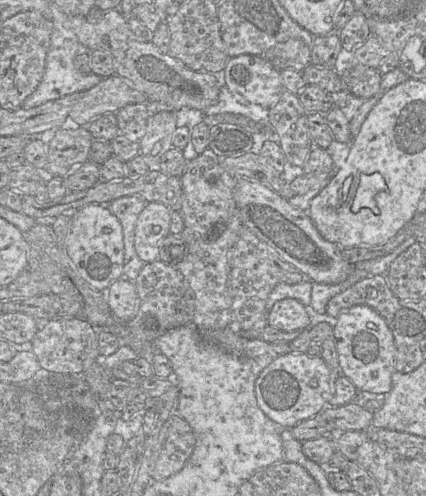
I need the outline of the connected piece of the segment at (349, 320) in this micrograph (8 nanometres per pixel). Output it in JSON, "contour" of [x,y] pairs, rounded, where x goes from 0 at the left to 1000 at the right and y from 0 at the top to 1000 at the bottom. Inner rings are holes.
{"contour":[[[833,615],[800,629],[786,645],[782,677],[798,754],[824,766],[840,788],[906,794],[918,786],[930,700],[918,665],[878,623]]]}

